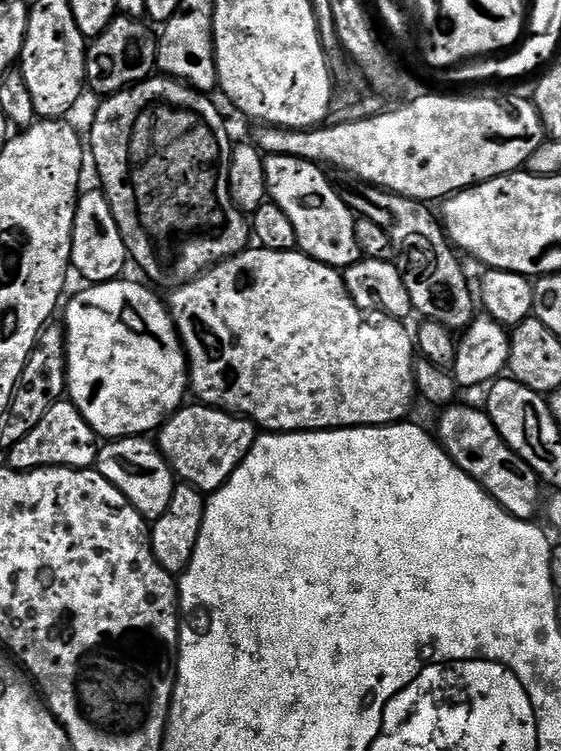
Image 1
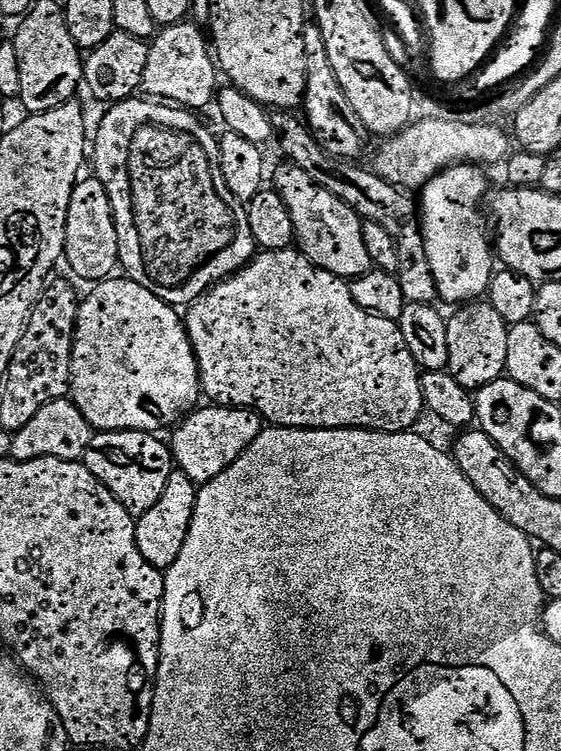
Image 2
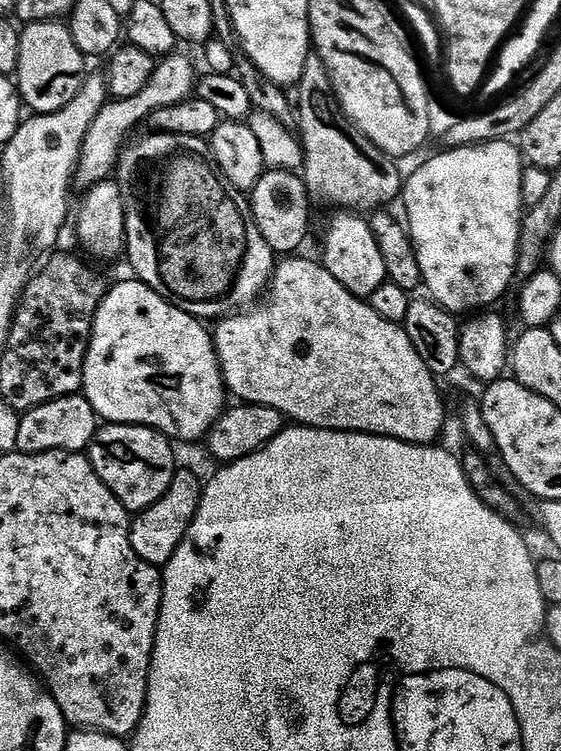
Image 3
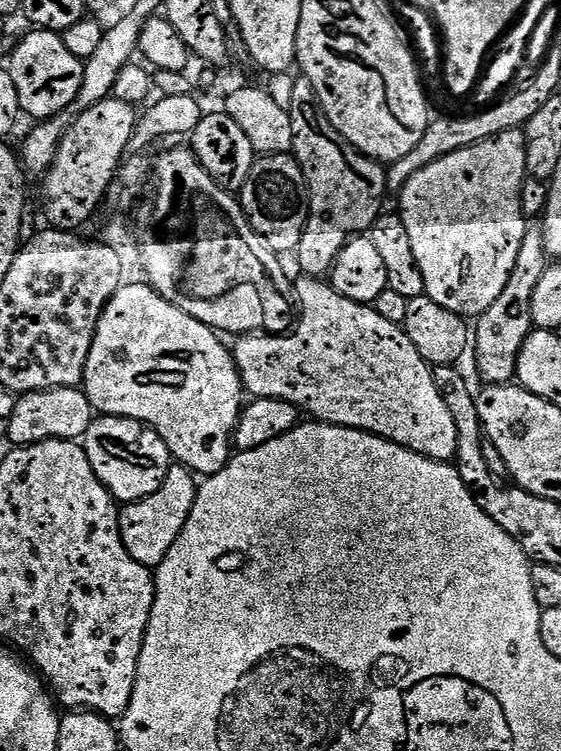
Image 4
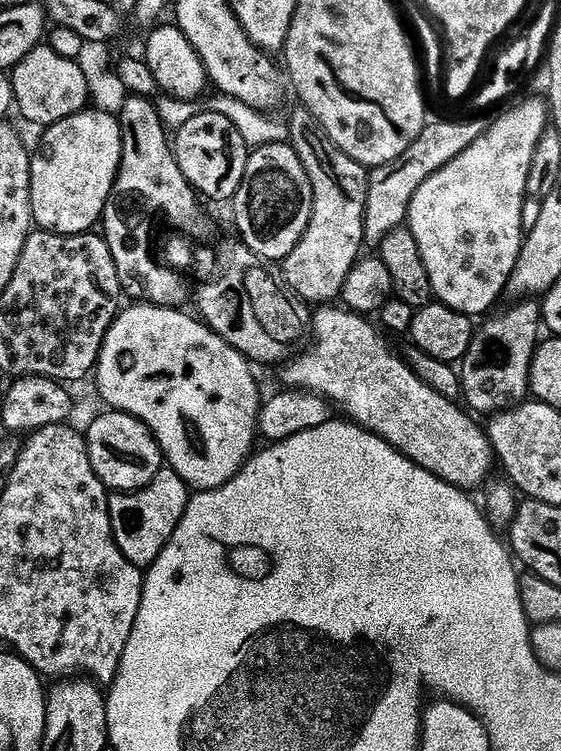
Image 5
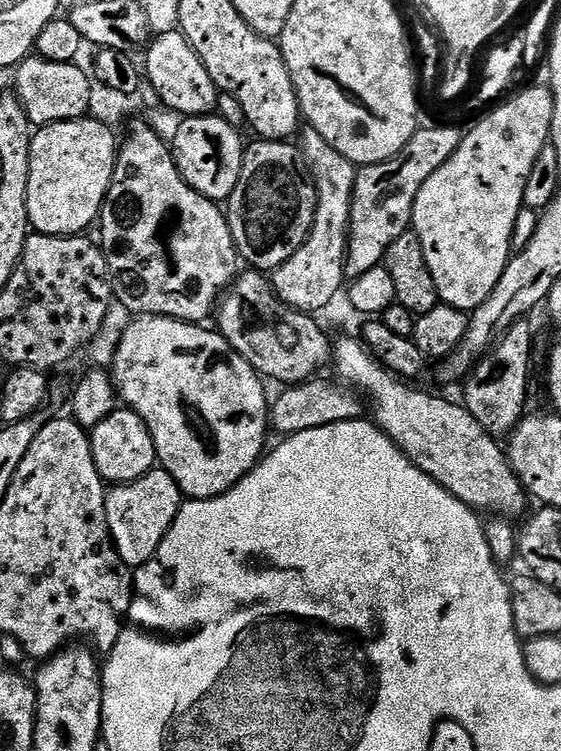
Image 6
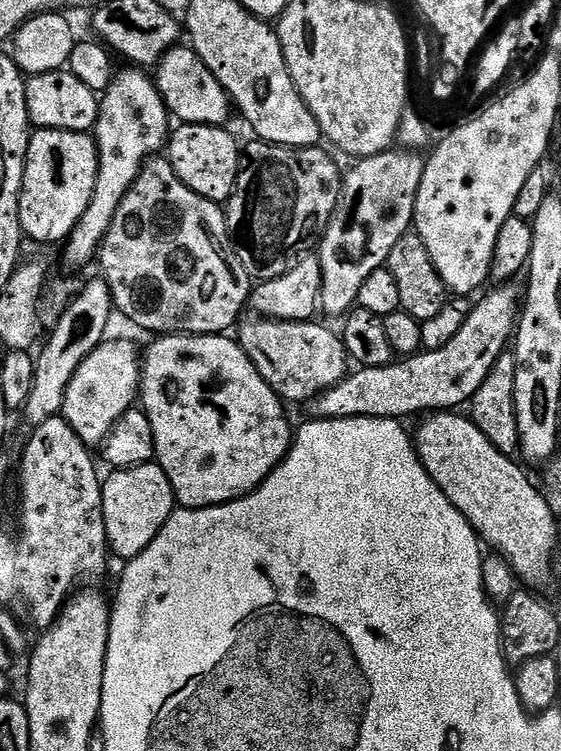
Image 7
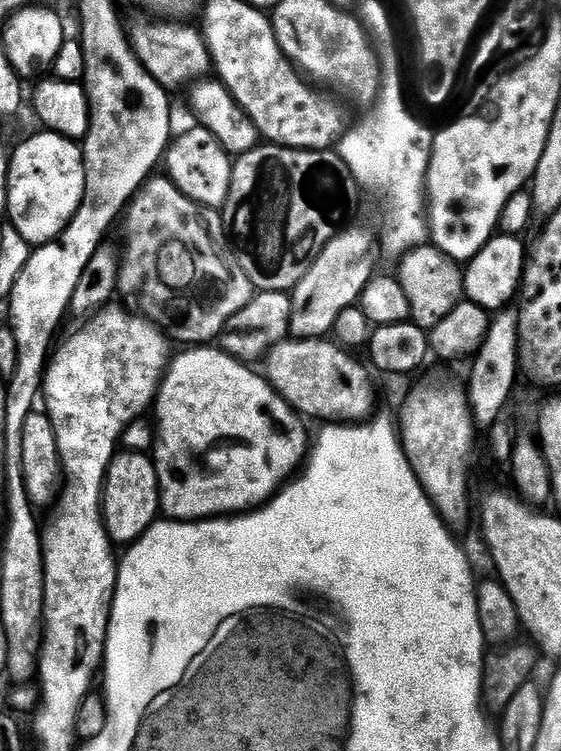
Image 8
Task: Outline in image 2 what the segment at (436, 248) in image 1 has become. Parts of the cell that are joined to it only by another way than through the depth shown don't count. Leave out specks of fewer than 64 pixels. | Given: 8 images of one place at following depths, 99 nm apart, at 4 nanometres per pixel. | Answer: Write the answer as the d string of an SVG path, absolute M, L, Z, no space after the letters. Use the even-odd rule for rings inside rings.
M288 110L277 111L274 116L274 128L275 131L278 133L278 140L280 136L280 144L282 147L284 147L285 154L288 155L290 159L292 159L289 161L291 161L291 163L295 165L295 167L301 168L302 170L306 170L306 172L310 174L310 176L314 178L314 180L318 182L320 186L322 186L323 188L329 188L329 190L332 191L332 193L334 193L334 195L336 195L339 200L341 200L342 202L346 202L348 205L350 205L350 207L354 211L356 211L356 213L358 213L358 215L361 216L361 218L363 218L365 221L371 222L373 224L380 224L382 227L384 227L385 230L389 232L390 238L392 238L397 244L397 250L400 252L400 269L398 271L398 279L400 285L402 286L402 290L404 291L405 301L411 302L413 304L433 303L433 301L435 301L438 296L438 293L436 291L436 278L432 273L430 262L428 261L426 254L426 246L424 245L424 229L422 227L422 216L421 213L418 211L417 201L415 199L411 200L411 198L408 197L411 195L409 195L409 193L405 191L405 189L401 188L400 185L392 184L388 180L384 179L384 177L380 175L379 171L372 169L371 172L371 170L368 168L359 168L359 166L356 165L356 162L353 162L351 159L334 156L331 152L326 151L323 144L321 144L320 141L317 140L315 132L313 132L312 129L308 127L307 123L305 123L305 121L301 119L299 115L297 116L298 117L296 117L296 114L293 114L291 111Z

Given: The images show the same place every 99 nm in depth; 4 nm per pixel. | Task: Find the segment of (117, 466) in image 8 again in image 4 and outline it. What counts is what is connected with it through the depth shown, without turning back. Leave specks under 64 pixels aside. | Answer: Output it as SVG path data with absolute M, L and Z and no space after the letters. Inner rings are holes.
M173 463L162 486L158 486L154 494L135 500L132 504L124 504L119 509L120 537L134 562L153 570L160 567L170 546L174 546L178 534L182 534L186 518L190 518L190 510L194 510L197 487L198 480L192 469Z

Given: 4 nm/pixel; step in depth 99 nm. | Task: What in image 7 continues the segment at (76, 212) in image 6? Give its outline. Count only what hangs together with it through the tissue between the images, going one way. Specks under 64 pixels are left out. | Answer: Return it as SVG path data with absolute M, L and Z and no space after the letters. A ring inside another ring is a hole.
M42 128L31 133L20 191L20 230L40 246L67 241L80 224L98 178L96 141L87 132Z

